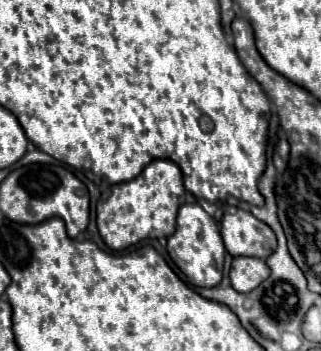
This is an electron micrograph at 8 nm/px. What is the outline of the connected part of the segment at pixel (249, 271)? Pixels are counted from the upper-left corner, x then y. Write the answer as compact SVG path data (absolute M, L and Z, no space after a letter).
M235 257L229 279L231 287L239 293L251 293L269 277L269 267L263 259L257 257Z

